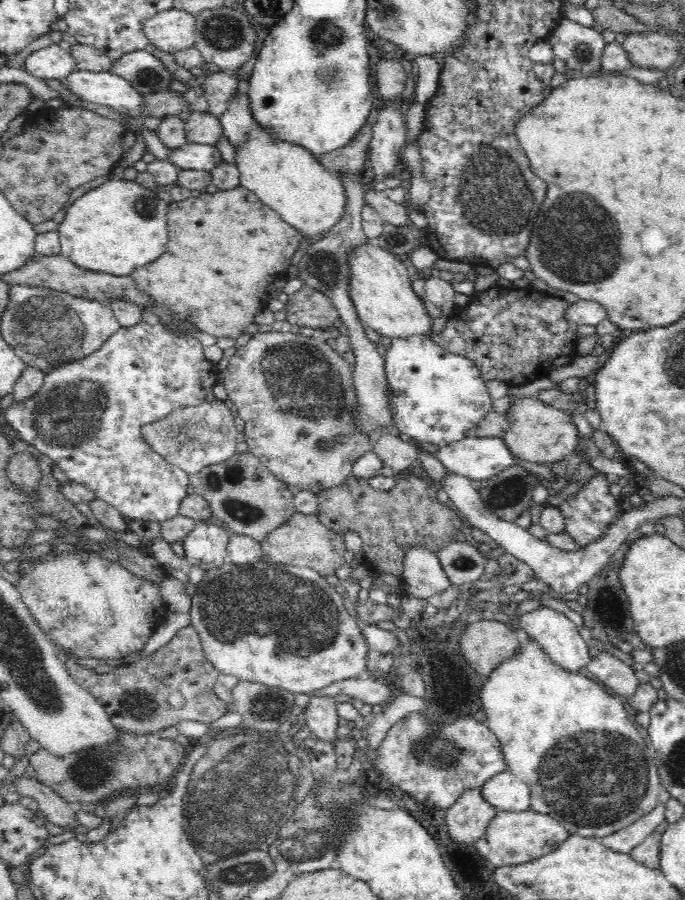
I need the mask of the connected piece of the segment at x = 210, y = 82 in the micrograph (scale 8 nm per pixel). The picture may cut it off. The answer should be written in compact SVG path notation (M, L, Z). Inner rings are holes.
M222 71L203 75L199 79L203 94L208 102L208 112L218 119L228 111L230 102L234 100L241 84L235 76L227 75Z

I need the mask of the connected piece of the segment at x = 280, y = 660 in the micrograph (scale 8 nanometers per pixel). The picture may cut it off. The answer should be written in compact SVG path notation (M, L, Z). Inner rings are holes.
M226 559L222 566L211 568L203 575L204 580L199 582L197 587L204 586L204 592L198 590L191 597L189 624L194 627L194 630L200 637L200 642L203 645L203 651L208 662L211 662L219 673L232 674L239 681L259 682L266 686L274 686L294 693L304 694L314 693L316 690L326 688L332 682L368 674L366 661L368 660L369 646L364 636L361 635L361 623L356 621L346 610L341 590L332 587L332 584L326 583L324 576L320 572L316 572L315 568L283 566L278 563L270 563L264 559L254 564L236 565Z

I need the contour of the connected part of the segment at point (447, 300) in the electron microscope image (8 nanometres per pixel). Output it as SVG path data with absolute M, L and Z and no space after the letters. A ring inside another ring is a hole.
M425 274L425 298L442 310L441 317L433 322L433 333L440 334L454 314L454 288L452 283L442 280L439 276Z

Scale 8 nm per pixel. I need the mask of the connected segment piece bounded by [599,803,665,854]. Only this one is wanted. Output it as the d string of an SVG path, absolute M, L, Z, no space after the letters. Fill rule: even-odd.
M659 803L649 814L642 816L627 828L599 838L601 844L615 852L629 854L644 839L652 834L656 827L665 820L665 804Z

